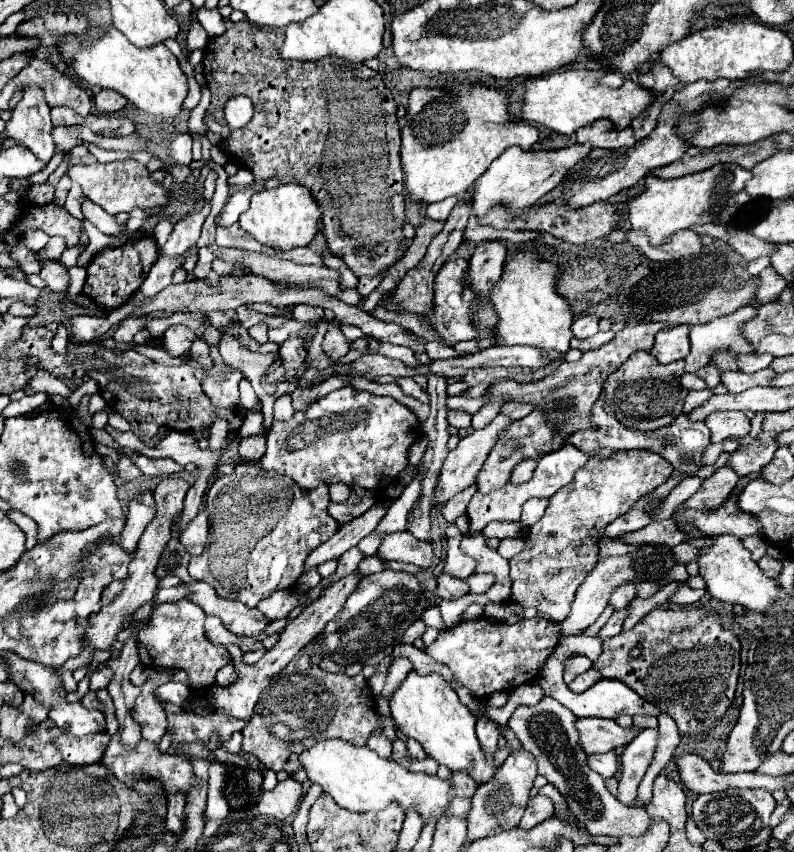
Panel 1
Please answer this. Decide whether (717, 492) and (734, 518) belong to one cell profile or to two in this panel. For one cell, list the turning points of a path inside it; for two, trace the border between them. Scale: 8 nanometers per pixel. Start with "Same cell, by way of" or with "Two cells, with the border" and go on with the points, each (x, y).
Two cells, with the border (682, 507), (698, 511), (718, 510), (725, 504), (731, 492), (735, 489), (740, 477)

